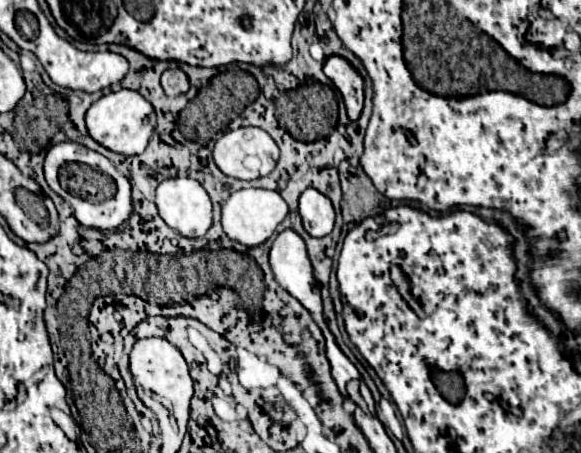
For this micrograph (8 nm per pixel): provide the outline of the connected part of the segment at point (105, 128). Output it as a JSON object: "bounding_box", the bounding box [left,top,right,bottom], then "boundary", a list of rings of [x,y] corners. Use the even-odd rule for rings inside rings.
{"bounding_box":[86,88,156,156],"boundary":[[[120,88],[116,92],[104,94],[100,100],[96,100],[88,108],[86,126],[88,126],[90,136],[96,142],[100,142],[104,148],[118,154],[134,156],[134,154],[142,154],[144,148],[148,146],[148,140],[156,128],[156,114],[150,102],[142,98],[142,94],[138,94],[136,90]]]}

